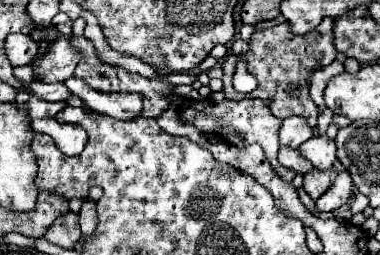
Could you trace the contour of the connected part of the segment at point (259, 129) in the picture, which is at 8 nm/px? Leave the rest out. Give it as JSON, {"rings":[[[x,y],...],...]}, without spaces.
{"rings":[[[223,99],[221,103],[211,103],[211,101],[203,101],[203,103],[195,103],[189,101],[189,107],[181,109],[181,119],[195,125],[199,131],[203,133],[211,133],[217,139],[237,145],[237,147],[247,147],[251,143],[257,143],[263,147],[269,163],[275,167],[275,171],[279,173],[281,179],[285,181],[293,181],[295,173],[291,173],[291,169],[283,169],[277,161],[277,151],[279,151],[279,125],[281,121],[277,117],[271,117],[271,111],[267,105],[263,105],[261,99],[243,99],[243,101],[229,101]]]}

